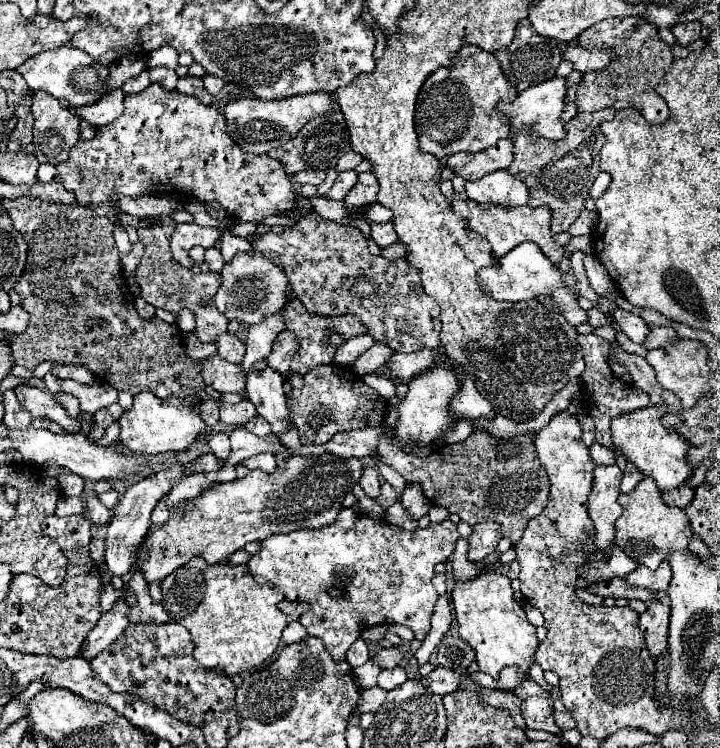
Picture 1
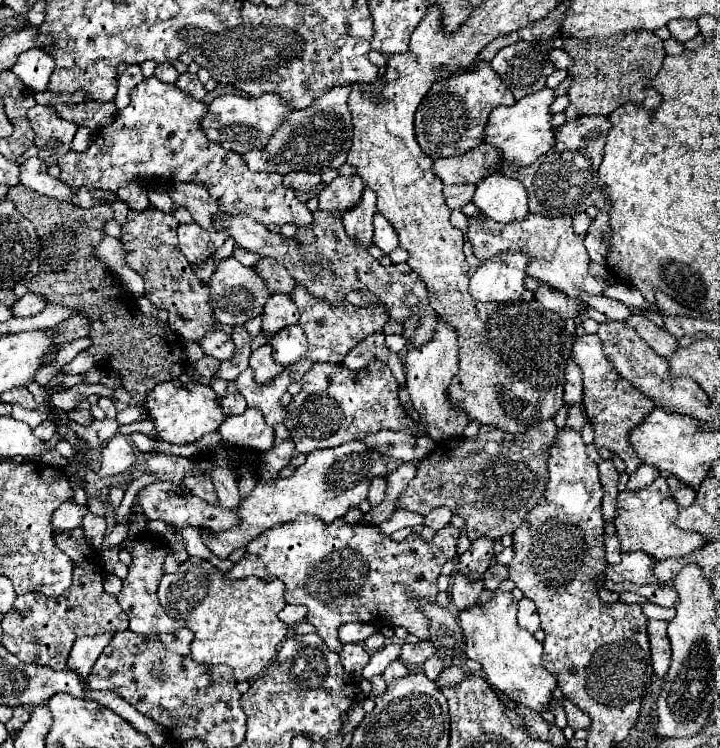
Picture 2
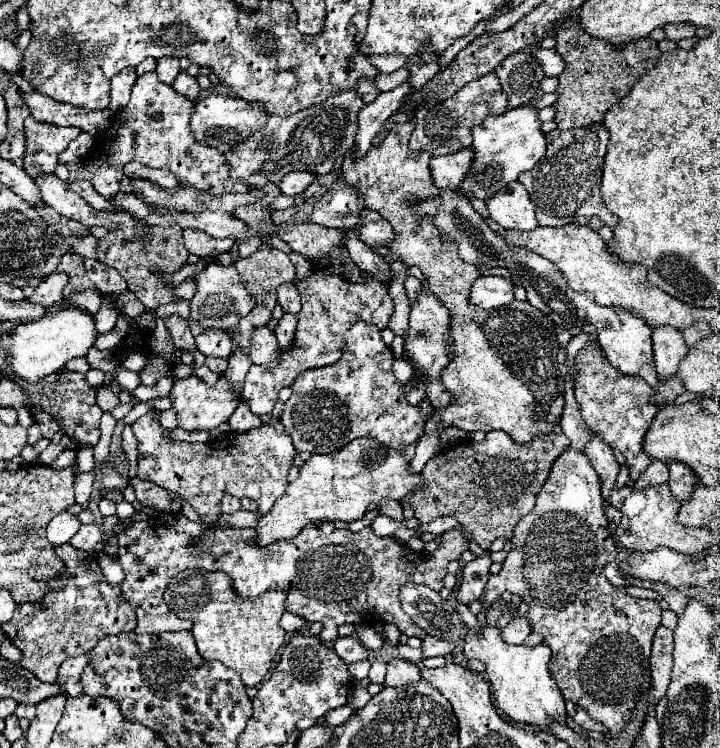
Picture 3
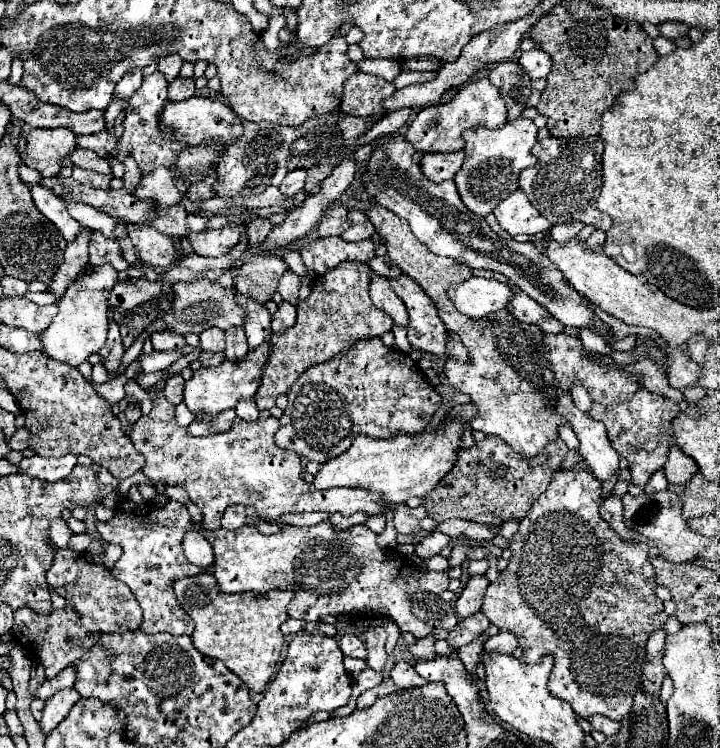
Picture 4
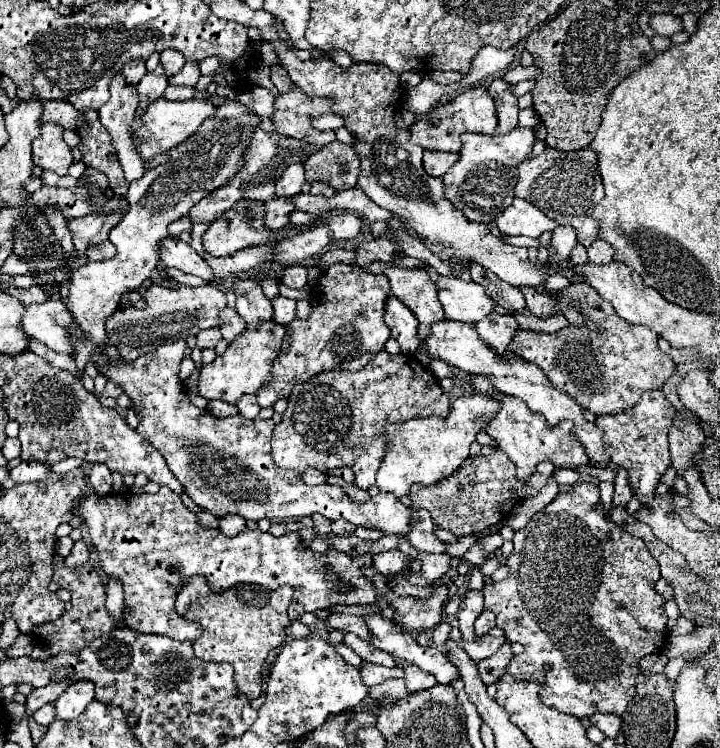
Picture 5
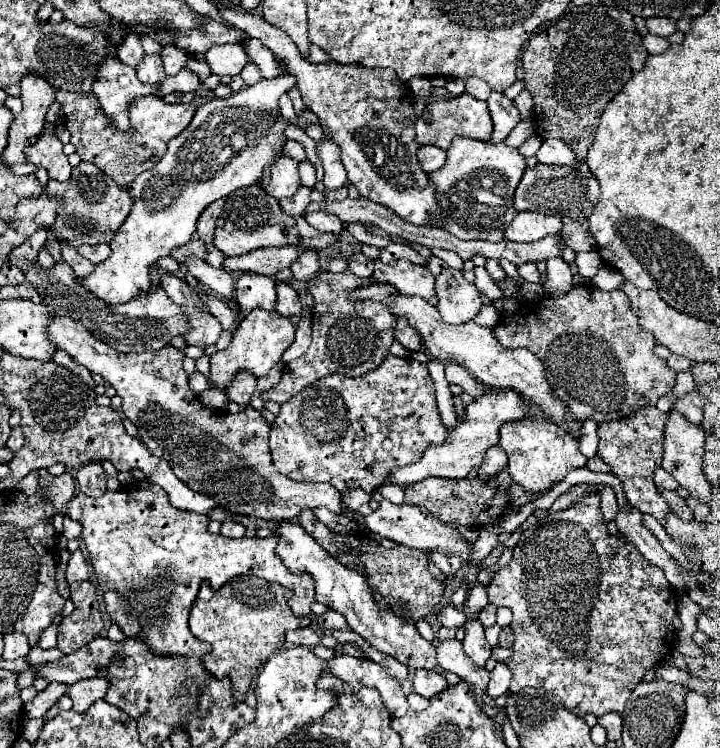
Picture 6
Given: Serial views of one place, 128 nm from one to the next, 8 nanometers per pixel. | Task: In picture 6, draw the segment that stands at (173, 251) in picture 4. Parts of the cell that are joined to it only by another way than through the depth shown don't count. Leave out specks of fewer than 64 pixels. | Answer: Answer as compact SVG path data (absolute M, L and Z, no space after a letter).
M190 256L188 262L184 262L184 268L192 272L210 292L220 294L224 300L232 300L234 294L234 278L224 270L224 268L212 268L200 258Z

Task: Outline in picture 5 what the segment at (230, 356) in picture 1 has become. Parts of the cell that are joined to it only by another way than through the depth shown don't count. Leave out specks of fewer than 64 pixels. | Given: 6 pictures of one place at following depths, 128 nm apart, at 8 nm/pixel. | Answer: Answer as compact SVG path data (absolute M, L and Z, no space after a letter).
M208 328L208 330L200 330L196 336L196 346L200 350L204 348L216 348L216 344L222 340L222 334L218 328Z

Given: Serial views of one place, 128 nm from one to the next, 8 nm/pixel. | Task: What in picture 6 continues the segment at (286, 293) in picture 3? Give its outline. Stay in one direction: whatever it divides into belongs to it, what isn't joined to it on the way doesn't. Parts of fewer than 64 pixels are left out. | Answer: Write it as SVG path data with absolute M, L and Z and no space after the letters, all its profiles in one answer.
M306 250L306 252L302 252L302 254L294 260L294 264L292 264L290 268L292 268L292 274L294 274L296 280L302 280L302 282L310 280L314 274L320 272L318 252L316 252L316 250Z

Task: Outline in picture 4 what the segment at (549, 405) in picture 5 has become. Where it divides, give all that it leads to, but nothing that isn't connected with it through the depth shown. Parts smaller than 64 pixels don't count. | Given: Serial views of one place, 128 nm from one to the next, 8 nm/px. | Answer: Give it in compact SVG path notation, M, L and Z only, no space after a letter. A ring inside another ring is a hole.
M448 332L448 338L446 338L446 356L450 358L456 358L460 362L470 362L470 356L468 356L468 350L464 348L464 344L460 342L458 336L454 336L454 332ZM562 392L558 396L556 412L562 414L570 422L572 430L576 432L576 436L580 440L580 454L592 466L594 476L598 480L606 482L616 472L620 456L614 452L612 444L608 442L604 424L592 420L584 412L580 412L572 402L570 392Z

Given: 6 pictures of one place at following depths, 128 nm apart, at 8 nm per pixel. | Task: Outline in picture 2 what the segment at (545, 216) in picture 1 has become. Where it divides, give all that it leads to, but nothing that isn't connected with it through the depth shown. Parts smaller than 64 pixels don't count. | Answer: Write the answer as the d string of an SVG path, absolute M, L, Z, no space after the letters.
M530 214L522 222L500 224L492 218L469 218L468 238L472 244L474 255L481 261L498 256L503 252L524 252L532 258L527 267L530 277L562 290L568 296L578 296L580 292L590 296L604 296L604 290L612 286L610 278L596 278L590 274L590 256L584 248L584 236L574 234L572 218L544 218Z

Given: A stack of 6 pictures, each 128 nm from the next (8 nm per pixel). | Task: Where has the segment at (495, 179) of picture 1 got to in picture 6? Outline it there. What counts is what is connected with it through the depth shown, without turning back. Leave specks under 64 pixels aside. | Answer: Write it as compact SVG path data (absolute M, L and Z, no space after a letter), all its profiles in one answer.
M520 212L514 222L506 228L506 238L512 242L536 242L548 234L558 234L562 230L562 218L540 214L540 212Z

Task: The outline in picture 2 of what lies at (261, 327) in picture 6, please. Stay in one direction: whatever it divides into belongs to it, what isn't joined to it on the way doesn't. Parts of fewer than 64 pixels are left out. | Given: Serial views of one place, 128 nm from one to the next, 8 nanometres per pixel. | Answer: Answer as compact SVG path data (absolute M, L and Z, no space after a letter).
M180 380L158 384L148 394L148 414L160 434L162 440L172 444L188 444L200 440L204 434L218 430L218 426L226 420L218 394L212 390L212 386L188 382L182 384Z

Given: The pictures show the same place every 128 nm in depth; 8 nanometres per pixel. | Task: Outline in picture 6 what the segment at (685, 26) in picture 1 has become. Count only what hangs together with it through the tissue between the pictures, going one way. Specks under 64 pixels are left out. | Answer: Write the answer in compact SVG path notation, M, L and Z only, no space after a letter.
M646 18L646 28L656 36L670 36L676 32L676 20L672 18Z

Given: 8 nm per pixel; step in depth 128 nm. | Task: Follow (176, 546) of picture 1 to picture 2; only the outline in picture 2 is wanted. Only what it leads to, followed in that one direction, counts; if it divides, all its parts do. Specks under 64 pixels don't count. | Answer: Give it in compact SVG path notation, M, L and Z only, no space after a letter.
M360 440L320 452L310 452L306 464L302 464L294 472L294 476L278 478L274 484L256 484L254 492L240 502L240 526L234 526L226 532L204 530L204 542L218 558L228 558L234 550L246 548L248 542L252 542L268 528L284 522L294 522L298 514L314 514L324 524L332 524L334 520L344 518L350 508L358 508L360 502L368 498L368 488L376 476L388 476L384 454L380 454L378 450L370 450Z

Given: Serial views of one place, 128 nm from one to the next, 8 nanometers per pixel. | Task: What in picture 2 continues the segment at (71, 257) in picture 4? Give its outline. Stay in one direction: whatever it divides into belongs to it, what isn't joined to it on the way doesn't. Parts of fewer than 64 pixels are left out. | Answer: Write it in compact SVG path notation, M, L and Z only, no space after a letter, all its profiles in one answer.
M26 292L14 306L14 316L34 316L38 314L40 310L44 310L46 306L46 298L36 294L36 292Z

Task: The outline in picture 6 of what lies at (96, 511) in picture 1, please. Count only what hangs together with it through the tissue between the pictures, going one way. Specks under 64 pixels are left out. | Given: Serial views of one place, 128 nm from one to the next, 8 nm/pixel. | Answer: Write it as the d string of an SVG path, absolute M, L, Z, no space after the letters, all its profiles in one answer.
M82 550L74 552L70 562L68 562L68 568L66 568L66 580L72 584L72 582L82 582L82 580L88 580L88 566L84 562L84 556L82 556Z

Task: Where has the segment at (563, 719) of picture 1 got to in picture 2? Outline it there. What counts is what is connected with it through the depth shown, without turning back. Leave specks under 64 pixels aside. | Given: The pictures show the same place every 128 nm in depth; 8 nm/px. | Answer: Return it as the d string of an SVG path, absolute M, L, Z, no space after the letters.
M564 700L564 710L566 710L566 716L568 716L568 726L572 726L574 730L590 728L590 718L588 718L588 714L582 712L580 708L576 708L570 700Z

